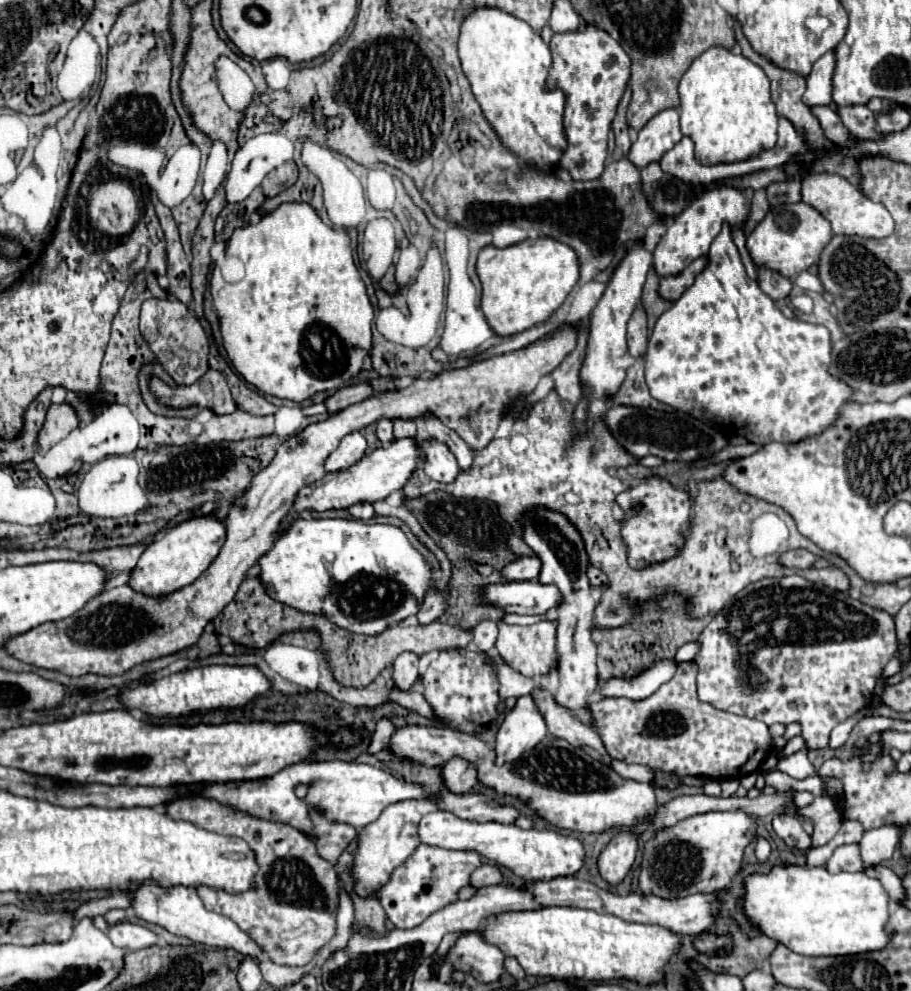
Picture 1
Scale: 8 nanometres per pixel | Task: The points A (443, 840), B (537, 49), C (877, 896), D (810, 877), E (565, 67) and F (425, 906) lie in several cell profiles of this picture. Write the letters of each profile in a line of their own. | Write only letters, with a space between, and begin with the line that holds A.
A
B
C D
E
F

